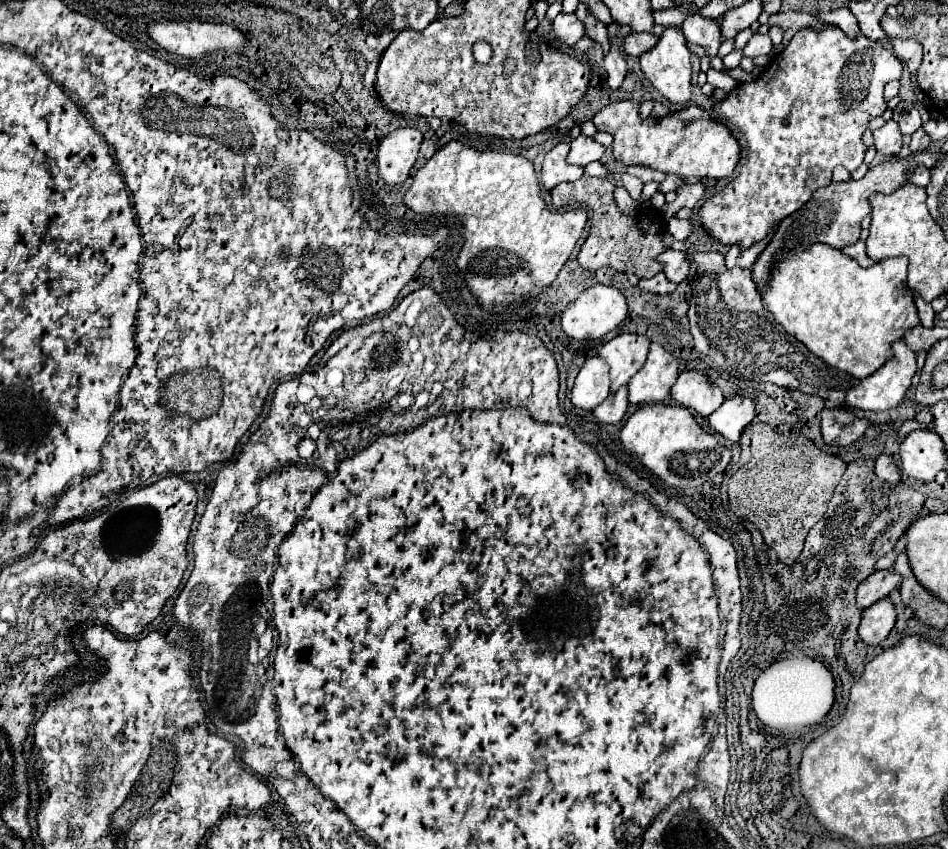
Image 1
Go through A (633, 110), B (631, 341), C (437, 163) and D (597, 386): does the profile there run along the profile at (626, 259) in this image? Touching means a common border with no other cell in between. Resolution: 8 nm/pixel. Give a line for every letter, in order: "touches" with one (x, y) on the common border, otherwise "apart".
A: apart
B: apart
C: touches (569, 207)
D: apart

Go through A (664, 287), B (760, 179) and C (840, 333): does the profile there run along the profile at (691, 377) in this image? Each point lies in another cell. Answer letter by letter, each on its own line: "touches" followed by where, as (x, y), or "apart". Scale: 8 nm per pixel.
A: apart
B: apart
C: apart

